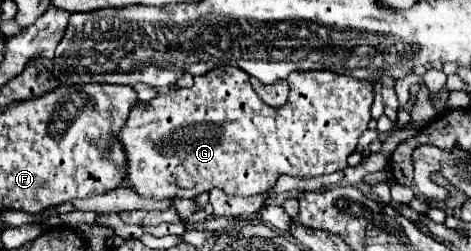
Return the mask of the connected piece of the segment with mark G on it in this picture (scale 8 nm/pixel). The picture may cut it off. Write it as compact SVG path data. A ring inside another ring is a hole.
M220 66L216 70L210 70L204 76L196 76L192 88L178 88L178 90L172 90L168 94L158 94L148 104L140 102L140 104L136 104L132 108L130 118L126 120L126 124L120 130L120 144L124 146L124 152L126 152L126 158L128 158L128 170L126 170L128 186L136 194L140 194L142 198L148 198L148 200L196 198L204 190L210 192L212 188L222 188L230 196L254 196L254 194L262 194L262 192L270 190L276 184L280 174L310 178L310 176L322 176L322 174L332 174L332 172L344 170L346 168L346 158L356 150L358 138L368 128L372 100L374 100L374 86L368 80L356 80L356 78L340 76L340 74L334 74L334 72L328 72L328 70L312 70L312 72L290 74L290 96L288 96L288 102L284 106L280 106L280 108L270 108L268 104L264 104L258 98L258 94L254 92L254 88L250 84L250 76L244 70L234 68L234 66Z

